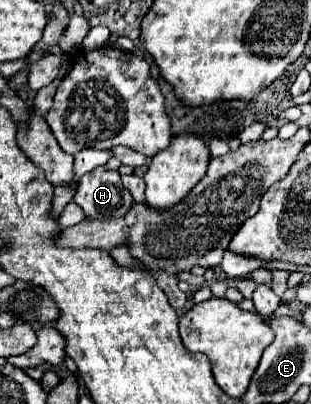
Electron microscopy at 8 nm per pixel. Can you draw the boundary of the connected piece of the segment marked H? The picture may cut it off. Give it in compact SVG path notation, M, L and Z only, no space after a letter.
M103 166L87 172L79 180L79 190L75 192L73 202L83 208L87 220L119 218L133 206L131 192L123 188L119 172Z

